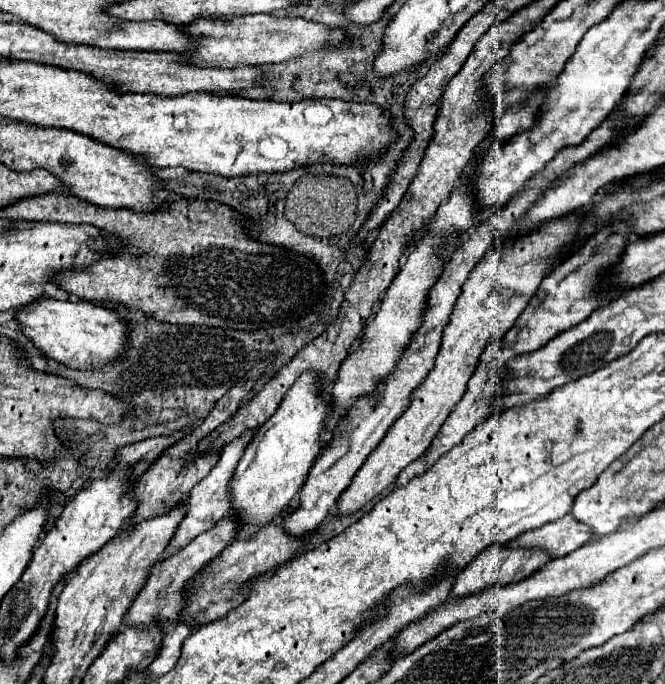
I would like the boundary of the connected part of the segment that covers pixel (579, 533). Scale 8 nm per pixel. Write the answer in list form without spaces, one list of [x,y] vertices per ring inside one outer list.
[[[566,515],[550,525],[532,529],[530,533],[524,533],[512,539],[506,547],[508,549],[544,549],[552,557],[562,557],[582,547],[590,539],[592,539],[590,529],[586,529],[586,525],[578,525],[578,521],[572,515]]]

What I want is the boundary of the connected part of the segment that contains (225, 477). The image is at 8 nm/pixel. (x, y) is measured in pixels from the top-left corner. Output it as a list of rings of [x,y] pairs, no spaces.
[[[258,429],[250,431],[246,437],[240,437],[238,441],[232,441],[230,445],[226,445],[226,449],[222,449],[220,459],[214,465],[214,469],[210,471],[210,475],[206,479],[202,479],[194,487],[194,493],[190,493],[190,501],[188,501],[188,507],[186,507],[186,515],[180,521],[174,537],[170,539],[164,555],[162,555],[162,559],[170,559],[174,553],[178,553],[180,549],[184,549],[194,537],[198,537],[200,533],[212,529],[222,517],[226,517],[226,513],[228,513],[228,509],[226,509],[226,481],[230,481],[230,473],[234,473],[234,465],[238,465],[238,457],[242,457],[242,449],[246,449],[246,441],[250,441],[250,437],[254,437],[256,431]]]

